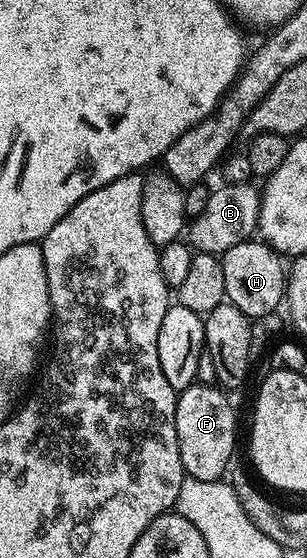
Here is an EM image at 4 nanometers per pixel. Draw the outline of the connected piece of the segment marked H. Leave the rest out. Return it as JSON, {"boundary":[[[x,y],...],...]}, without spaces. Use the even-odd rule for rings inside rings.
{"boundary":[[[246,239],[235,243],[225,253],[220,254],[223,263],[223,279],[227,282],[225,296],[243,315],[251,319],[277,313],[287,297],[287,269],[276,249],[269,248],[260,239]]]}

